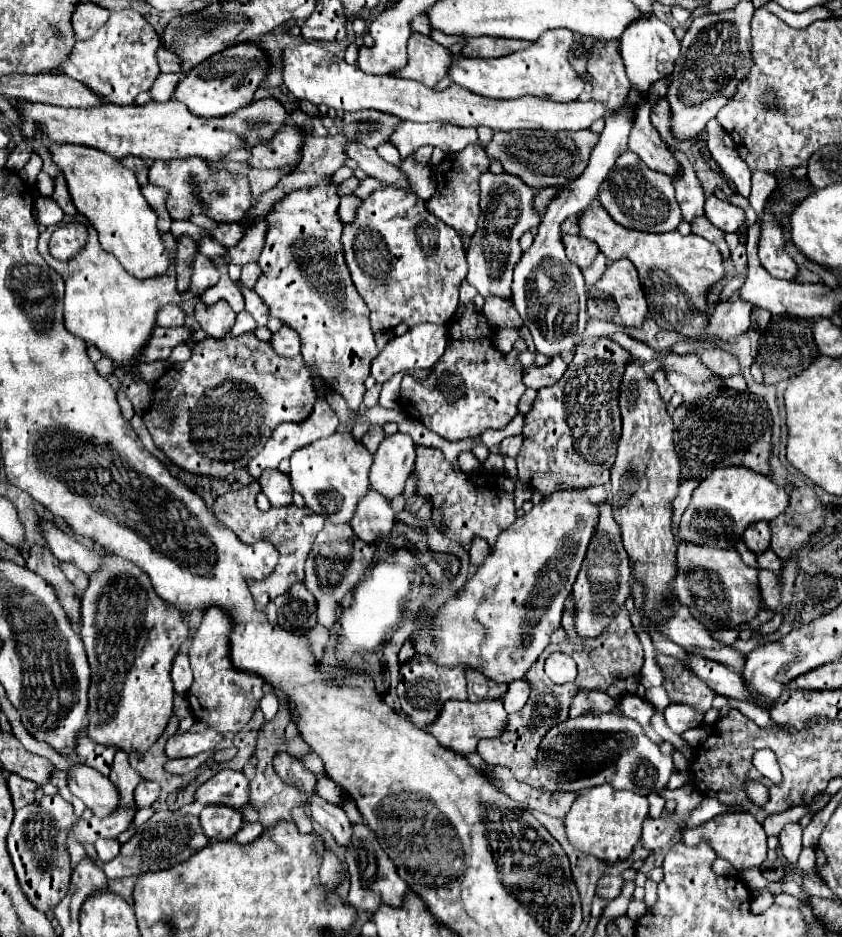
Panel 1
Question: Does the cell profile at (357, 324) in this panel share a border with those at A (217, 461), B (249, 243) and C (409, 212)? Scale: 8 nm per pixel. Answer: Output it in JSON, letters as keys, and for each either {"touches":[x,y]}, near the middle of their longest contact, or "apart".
{"A":{"touches":[305,366]},"B":{"touches":[264,239]},"C":{"touches":[352,280]}}

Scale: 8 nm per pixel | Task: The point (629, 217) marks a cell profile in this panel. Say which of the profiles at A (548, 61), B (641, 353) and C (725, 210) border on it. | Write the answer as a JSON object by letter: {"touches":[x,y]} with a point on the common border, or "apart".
{"A":"apart","B":"apart","C":"apart"}

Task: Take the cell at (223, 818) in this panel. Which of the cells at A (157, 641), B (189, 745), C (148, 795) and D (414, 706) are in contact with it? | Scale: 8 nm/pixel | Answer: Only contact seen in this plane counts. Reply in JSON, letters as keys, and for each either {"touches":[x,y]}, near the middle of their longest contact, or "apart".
{"A":"apart","B":"apart","C":"apart","D":"apart"}

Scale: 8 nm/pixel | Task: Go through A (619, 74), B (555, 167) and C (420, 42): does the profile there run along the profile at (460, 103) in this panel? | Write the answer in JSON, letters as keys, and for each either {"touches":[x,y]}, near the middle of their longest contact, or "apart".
{"A":{"touches":[602,104]},"B":{"touches":[543,129]},"C":{"touches":[413,80]}}

